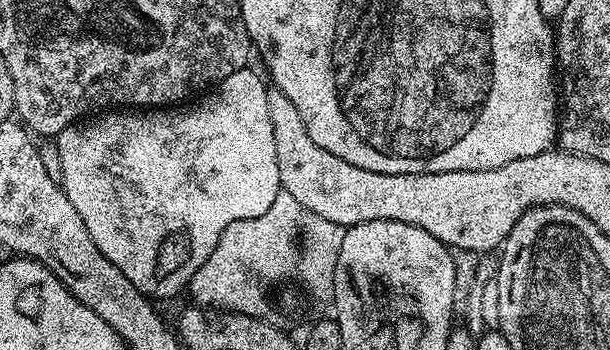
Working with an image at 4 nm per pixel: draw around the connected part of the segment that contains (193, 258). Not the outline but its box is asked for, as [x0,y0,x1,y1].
[55,66,282,299]

